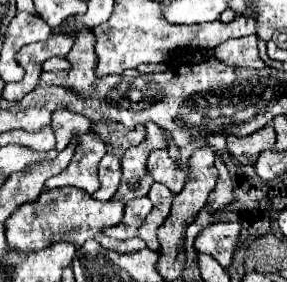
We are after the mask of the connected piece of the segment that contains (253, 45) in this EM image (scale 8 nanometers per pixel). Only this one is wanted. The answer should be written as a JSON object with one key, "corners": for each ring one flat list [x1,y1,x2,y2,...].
{"corners":[[243,37,243,39,229,39,227,47,225,43,215,47,215,57,229,65,229,67,253,67,253,69,261,69,265,67,263,59,259,57,257,51,257,37]]}

